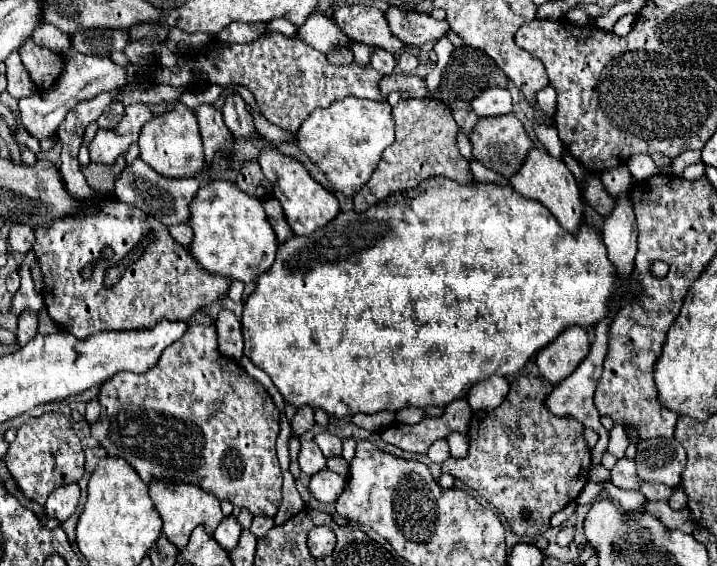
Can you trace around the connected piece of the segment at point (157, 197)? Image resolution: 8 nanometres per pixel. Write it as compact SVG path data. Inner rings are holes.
M138 158L134 160L134 164L126 166L116 176L114 194L126 204L138 204L138 208L142 208L148 216L154 216L156 220L160 220L164 226L172 226L172 224L188 222L190 202L194 200L198 188L200 188L198 178L164 178Z

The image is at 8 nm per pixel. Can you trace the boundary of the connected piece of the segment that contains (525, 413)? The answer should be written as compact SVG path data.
M518 376L510 384L510 392L504 402L494 410L476 410L468 426L468 454L460 460L448 458L442 464L442 472L462 480L466 486L480 492L492 506L496 506L508 520L512 532L518 536L534 538L550 528L550 518L554 512L562 510L566 504L574 502L588 482L592 468L590 448L584 442L584 426L570 416L554 416L546 408L546 394L550 394L554 384L534 376Z

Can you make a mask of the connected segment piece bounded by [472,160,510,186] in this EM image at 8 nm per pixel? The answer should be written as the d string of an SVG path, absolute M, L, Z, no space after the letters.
M472 160L472 172L474 172L474 178L478 182L492 182L492 184L502 184L502 186L510 186L510 180L484 168L484 164L480 164L478 160Z

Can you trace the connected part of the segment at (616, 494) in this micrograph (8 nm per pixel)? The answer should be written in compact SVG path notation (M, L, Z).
M604 482L604 488L606 488L608 496L614 498L614 500L618 500L618 504L624 510L640 510L640 508L644 508L648 504L648 500L640 492L620 490L620 488L614 488L614 484L606 484L606 482Z

